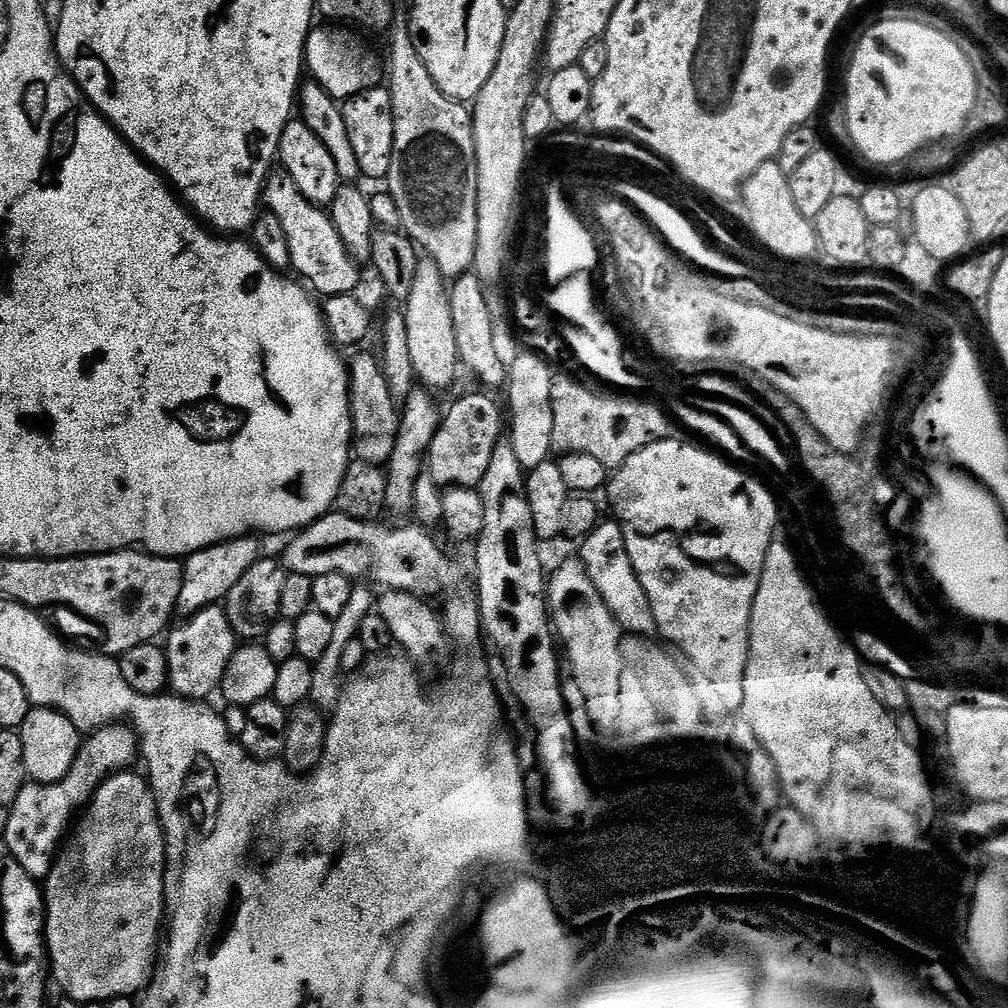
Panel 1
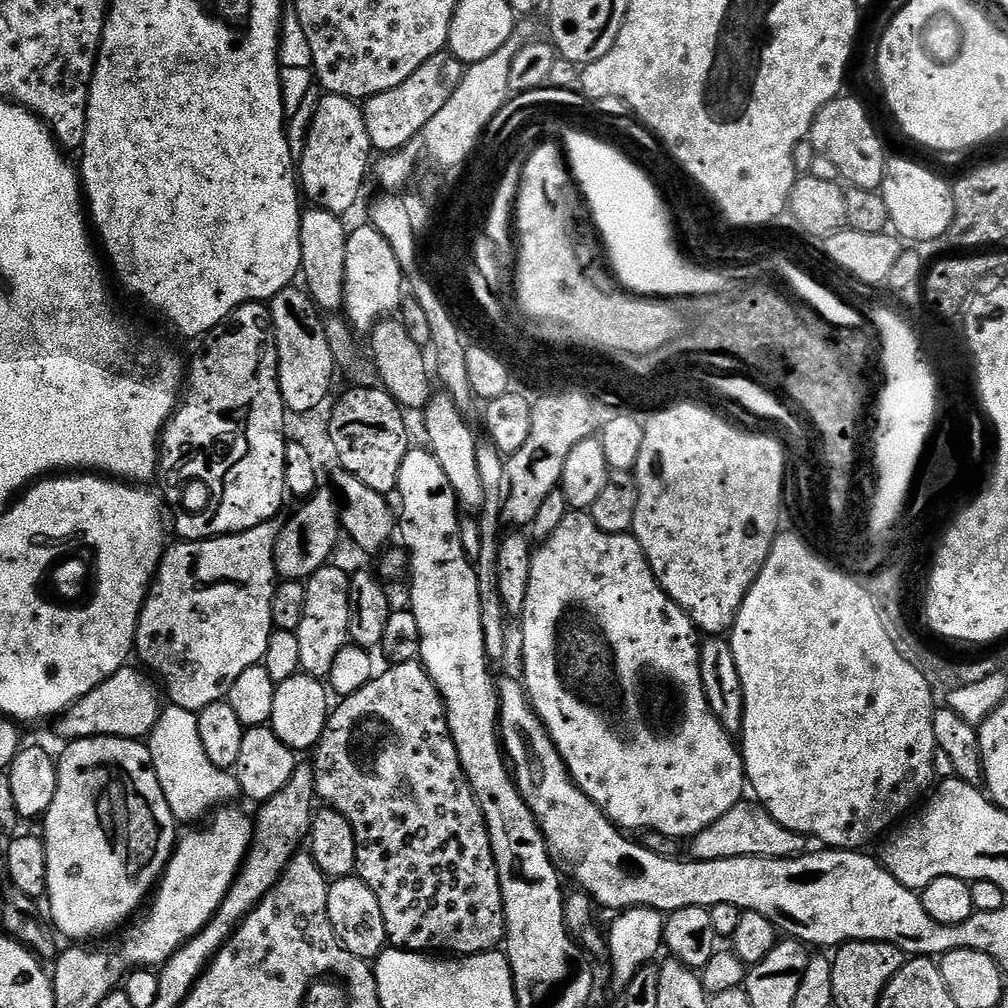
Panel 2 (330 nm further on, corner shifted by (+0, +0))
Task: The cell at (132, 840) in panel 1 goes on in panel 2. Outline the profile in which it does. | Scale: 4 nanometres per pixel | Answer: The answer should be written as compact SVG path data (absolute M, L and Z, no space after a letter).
M91 736L85 740L73 740L65 748L68 749L58 756L54 802L50 802L48 811L42 817L42 823L44 823L42 839L46 856L46 901L48 900L48 912L52 915L53 929L56 927L68 942L92 942L95 941L92 940L95 936L104 936L112 931L115 933L121 925L131 921L141 911L150 893L160 883L160 878L168 867L168 859L176 851L178 821L176 815L170 810L166 802L166 794L162 794L162 786L158 782L156 772L152 769L152 755L148 753L147 743L140 740L123 740L117 736Z

